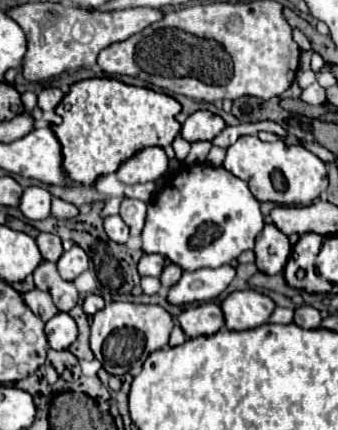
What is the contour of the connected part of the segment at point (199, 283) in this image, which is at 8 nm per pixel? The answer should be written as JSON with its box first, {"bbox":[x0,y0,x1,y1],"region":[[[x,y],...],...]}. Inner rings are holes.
{"bbox":[168,265,234,305],"region":[[[222,265],[216,269],[198,269],[184,271],[180,281],[168,289],[170,305],[194,305],[202,301],[216,299],[234,279],[234,269],[230,265]]]}

